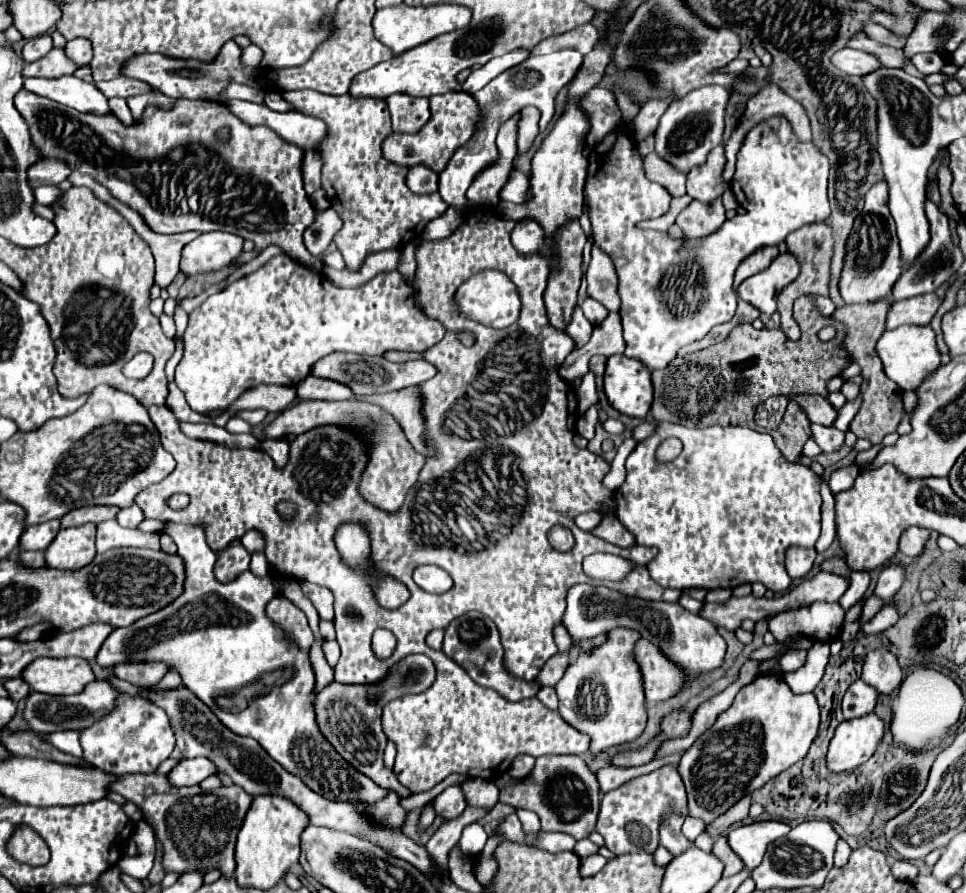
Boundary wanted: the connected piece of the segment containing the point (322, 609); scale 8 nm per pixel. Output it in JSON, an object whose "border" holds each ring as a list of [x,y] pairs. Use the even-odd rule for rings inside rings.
{"border":[[[301,583],[303,593],[311,599],[321,619],[331,621],[333,619],[333,593],[327,587],[319,587],[313,583]]]}

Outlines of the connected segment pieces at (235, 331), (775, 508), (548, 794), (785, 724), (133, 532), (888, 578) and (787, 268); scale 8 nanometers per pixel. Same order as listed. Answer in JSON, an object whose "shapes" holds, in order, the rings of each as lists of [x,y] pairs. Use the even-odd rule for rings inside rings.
{"shapes":[[[[277,255],[273,257],[269,263],[265,263],[261,269],[257,269],[251,275],[245,275],[241,279],[237,279],[235,283],[231,283],[229,287],[225,287],[223,291],[211,295],[203,305],[199,305],[197,309],[193,309],[189,313],[189,325],[185,329],[185,353],[181,363],[177,365],[175,371],[175,383],[177,387],[185,393],[187,403],[193,411],[197,413],[209,413],[209,411],[223,411],[225,407],[229,407],[229,403],[233,403],[233,399],[237,399],[237,395],[241,395],[241,391],[247,391],[251,387],[263,385],[263,383],[275,383],[275,385],[297,385],[301,379],[305,379],[311,371],[311,365],[335,351],[351,351],[351,353],[359,353],[359,355],[371,355],[371,357],[381,357],[387,351],[427,351],[429,347],[437,345],[445,335],[445,327],[441,327],[441,323],[437,319],[427,317],[421,307],[415,301],[415,287],[409,285],[403,275],[399,271],[389,271],[389,273],[379,273],[377,277],[373,277],[369,283],[355,287],[355,289],[343,289],[333,285],[327,277],[319,277],[313,271],[307,271],[307,267],[299,265],[297,261],[293,261],[287,255]]],[[[657,423],[657,431],[655,435],[647,437],[645,441],[641,441],[635,451],[629,455],[627,459],[627,479],[625,483],[619,487],[619,491],[615,491],[614,500],[617,503],[617,519],[621,519],[621,523],[625,523],[625,527],[629,527],[629,531],[633,531],[635,539],[639,545],[647,545],[647,547],[657,547],[659,553],[657,557],[647,565],[651,577],[661,585],[661,587],[673,587],[673,589],[687,589],[687,587],[701,587],[701,589],[717,589],[717,587],[737,587],[733,583],[763,583],[767,589],[771,589],[773,593],[785,593],[791,587],[791,577],[785,571],[785,551],[791,545],[801,545],[801,547],[813,547],[819,531],[821,531],[821,523],[819,523],[819,509],[821,509],[821,495],[819,495],[819,475],[813,473],[809,467],[801,465],[801,463],[789,463],[779,449],[775,447],[773,439],[769,433],[757,433],[749,427],[703,427],[703,429],[687,429],[681,425],[673,425],[673,423]],[[667,437],[677,437],[683,443],[683,451],[677,459],[669,461],[669,463],[659,463],[655,457],[655,451],[659,447],[659,443]]],[[[543,755],[535,761],[535,767],[529,775],[529,785],[519,783],[517,787],[509,787],[509,791],[501,791],[501,803],[513,805],[515,809],[535,811],[541,819],[543,831],[559,831],[573,835],[577,841],[589,837],[595,831],[597,811],[599,811],[599,783],[595,775],[585,765],[579,755]]],[[[761,675],[755,677],[753,683],[741,687],[731,709],[719,715],[715,725],[703,733],[699,741],[681,757],[679,775],[687,787],[689,797],[689,817],[699,817],[705,825],[711,825],[719,815],[723,815],[729,807],[733,807],[745,793],[753,793],[769,779],[777,777],[781,771],[789,769],[793,763],[803,759],[817,737],[819,729],[819,707],[817,699],[811,693],[795,695],[781,677]]],[[[115,519],[97,525],[97,553],[115,547],[147,547],[159,549],[159,535],[143,533],[139,529],[125,529]]],[[[891,563],[891,565],[883,567],[883,571],[879,573],[875,595],[881,595],[881,599],[891,601],[895,597],[895,593],[901,589],[903,581],[905,581],[905,567]]],[[[781,253],[769,269],[761,271],[759,275],[753,275],[745,279],[737,293],[743,301],[755,305],[761,313],[773,315],[777,311],[777,295],[783,287],[793,283],[793,279],[799,277],[801,265],[795,255]]]]}

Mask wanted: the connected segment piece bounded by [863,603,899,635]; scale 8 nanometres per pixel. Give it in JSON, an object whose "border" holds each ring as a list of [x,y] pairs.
{"border":[[[889,603],[887,607],[881,609],[881,613],[877,613],[871,621],[867,621],[867,623],[863,625],[863,633],[865,633],[865,635],[881,633],[881,631],[889,629],[893,623],[897,623],[897,619],[899,619],[899,613],[897,613],[897,609],[893,607],[893,603]]]}

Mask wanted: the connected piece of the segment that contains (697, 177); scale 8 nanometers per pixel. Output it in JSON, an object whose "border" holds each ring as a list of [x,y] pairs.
{"border":[[[715,147],[709,155],[707,161],[699,167],[693,167],[687,175],[687,193],[703,203],[711,203],[717,199],[717,195],[723,195],[723,191],[729,189],[727,183],[721,179],[721,167],[725,165],[725,155],[723,147]]]}

